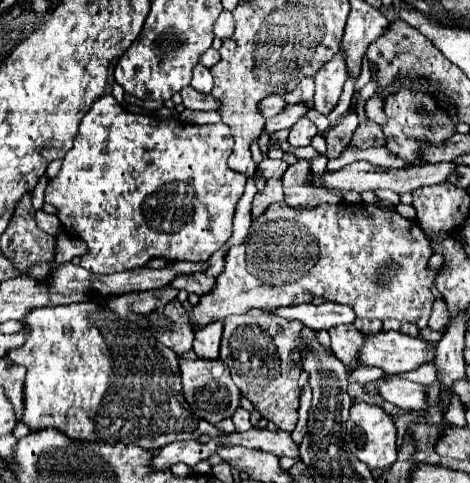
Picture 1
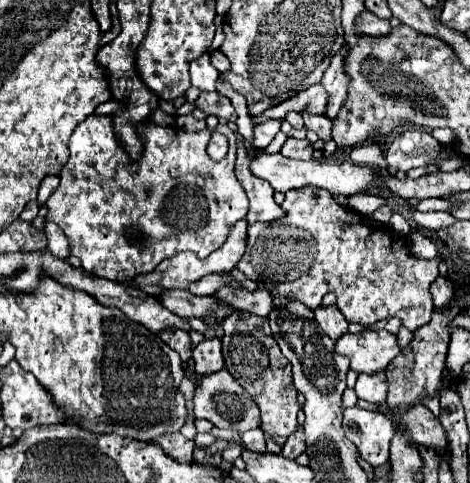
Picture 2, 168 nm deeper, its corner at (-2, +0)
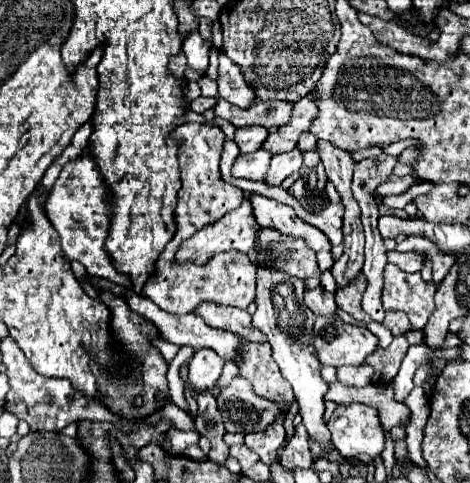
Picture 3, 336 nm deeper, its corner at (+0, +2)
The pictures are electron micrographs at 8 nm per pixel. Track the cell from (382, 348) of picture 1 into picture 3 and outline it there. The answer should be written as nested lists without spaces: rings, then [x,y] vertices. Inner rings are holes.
[[[338,315],[316,317],[314,351],[322,365],[362,365],[376,347],[378,339],[366,327],[344,323]]]

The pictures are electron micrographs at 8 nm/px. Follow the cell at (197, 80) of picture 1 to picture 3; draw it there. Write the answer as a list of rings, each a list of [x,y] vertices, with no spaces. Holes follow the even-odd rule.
[[[196,31],[190,37],[184,39],[184,47],[182,51],[186,51],[186,59],[188,65],[196,71],[206,71],[208,69],[208,57],[210,57],[210,41],[202,39],[202,35]]]

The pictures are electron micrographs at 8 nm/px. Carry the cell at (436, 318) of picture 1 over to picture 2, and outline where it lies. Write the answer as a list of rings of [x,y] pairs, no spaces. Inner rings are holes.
[[[438,277],[432,287],[430,287],[430,293],[434,297],[434,309],[440,313],[448,307],[448,303],[452,303],[454,299],[454,291],[452,291],[452,283],[450,279],[444,279],[444,277]]]

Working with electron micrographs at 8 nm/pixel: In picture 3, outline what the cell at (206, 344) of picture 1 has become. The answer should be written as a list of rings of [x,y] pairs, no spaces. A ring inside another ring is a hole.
[[[212,349],[196,351],[190,361],[190,375],[188,375],[194,391],[200,393],[212,389],[222,375],[222,367],[224,359],[218,357],[218,353],[214,353]]]

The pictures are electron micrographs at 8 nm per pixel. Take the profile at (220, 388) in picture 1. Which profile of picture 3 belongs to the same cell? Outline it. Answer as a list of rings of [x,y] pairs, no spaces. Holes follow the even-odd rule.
[[[240,375],[234,377],[232,385],[222,389],[218,409],[228,433],[264,431],[284,413],[278,403],[256,395],[250,381]]]

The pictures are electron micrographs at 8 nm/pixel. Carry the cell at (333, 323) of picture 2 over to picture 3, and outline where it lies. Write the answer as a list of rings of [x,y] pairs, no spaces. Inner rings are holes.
[[[322,287],[316,289],[308,289],[306,291],[306,307],[312,309],[316,315],[324,315],[330,317],[336,313],[336,301],[334,301],[334,293],[324,291]]]

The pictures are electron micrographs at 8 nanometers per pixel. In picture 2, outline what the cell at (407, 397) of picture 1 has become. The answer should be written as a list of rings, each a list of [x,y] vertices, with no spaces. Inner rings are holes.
[[[380,373],[380,375],[360,375],[358,381],[356,381],[354,391],[356,391],[356,395],[360,399],[366,399],[370,403],[384,405],[386,403],[386,397],[388,397],[386,375],[384,373]]]

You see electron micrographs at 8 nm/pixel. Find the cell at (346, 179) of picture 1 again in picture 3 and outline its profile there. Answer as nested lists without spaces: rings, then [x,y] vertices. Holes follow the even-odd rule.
[[[258,149],[254,153],[240,153],[238,159],[232,165],[232,177],[242,177],[242,179],[252,179],[252,181],[262,181],[268,165],[270,165],[272,155],[264,149]]]

